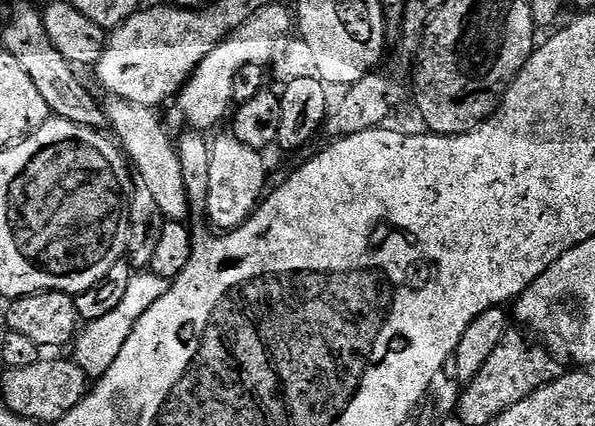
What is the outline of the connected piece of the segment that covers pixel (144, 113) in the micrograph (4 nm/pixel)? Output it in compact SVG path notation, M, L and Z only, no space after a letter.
M110 102L107 107L107 123L118 135L119 146L125 152L132 170L139 178L140 186L151 192L155 205L159 205L162 216L169 221L181 221L189 211L191 196L183 181L183 165L178 148L169 140L161 125L158 112L152 107L140 107L134 103Z

